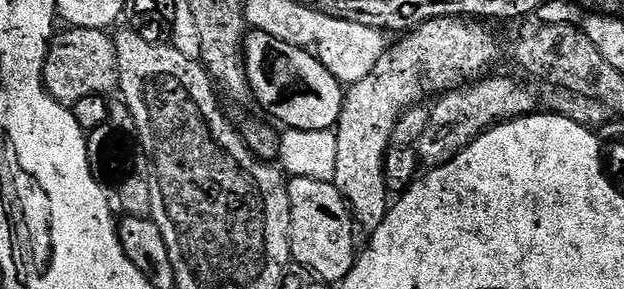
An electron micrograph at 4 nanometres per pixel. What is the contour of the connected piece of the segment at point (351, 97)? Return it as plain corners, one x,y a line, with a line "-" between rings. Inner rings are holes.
460,17
436,18
434,21
424,22
419,28
405,33
399,39
402,40
399,44
391,43
372,70
372,74
368,74
368,78
345,89
342,97
342,113
336,125
338,150
336,174
332,182
349,204
355,221
361,227
363,224
367,228
367,233
374,233
390,211
392,196
386,193
386,172
388,176
388,153
394,144
396,122
408,109
417,108
425,101
422,99
425,98
429,88
436,92
434,94
445,94
463,83
462,76
478,78
483,75
481,72
493,62
494,55
498,52
497,46
494,45
493,34
485,27
489,28
477,19

